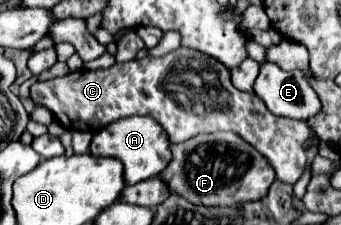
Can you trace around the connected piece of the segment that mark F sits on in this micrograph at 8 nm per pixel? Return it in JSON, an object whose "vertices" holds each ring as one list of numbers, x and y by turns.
{"vertices":[[234,132,198,134,186,142,172,144,172,162,160,174,172,192,184,196,192,204,202,206,234,206,262,200,274,182,274,168,246,140]]}

